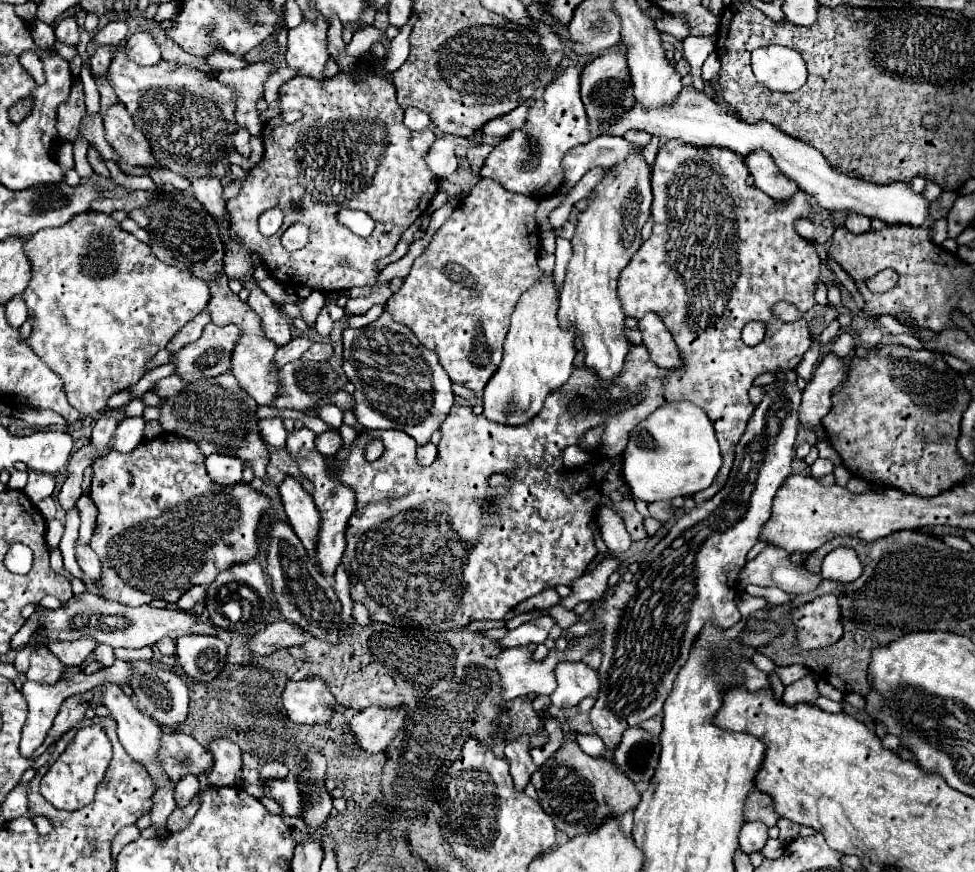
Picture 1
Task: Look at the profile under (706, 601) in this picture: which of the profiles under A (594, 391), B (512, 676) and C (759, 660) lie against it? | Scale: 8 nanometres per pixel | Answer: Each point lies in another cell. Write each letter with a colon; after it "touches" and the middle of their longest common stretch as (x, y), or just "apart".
A: touches (733, 459)
B: touches (593, 634)
C: apart

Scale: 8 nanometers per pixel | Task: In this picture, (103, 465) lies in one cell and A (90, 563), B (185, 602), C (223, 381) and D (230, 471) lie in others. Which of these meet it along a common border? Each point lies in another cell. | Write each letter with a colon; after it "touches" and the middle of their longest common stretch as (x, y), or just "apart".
A: touches (98, 559)
B: touches (186, 591)
C: touches (187, 440)
D: touches (214, 481)

